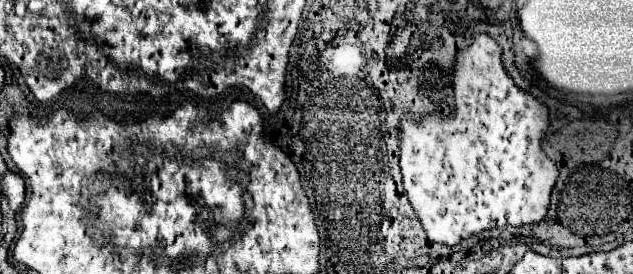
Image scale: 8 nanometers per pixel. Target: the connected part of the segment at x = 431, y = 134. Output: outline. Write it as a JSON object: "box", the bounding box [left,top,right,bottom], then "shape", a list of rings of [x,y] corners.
{"box":[398,33,558,245],"shape":[[[478,33],[474,43],[456,55],[452,75],[454,113],[448,117],[424,115],[420,123],[406,121],[406,113],[402,113],[398,127],[402,183],[428,239],[456,245],[484,229],[540,223],[546,217],[550,193],[558,179],[556,163],[542,149],[542,137],[550,127],[550,109],[512,81],[502,65],[500,45],[486,33]]]}

